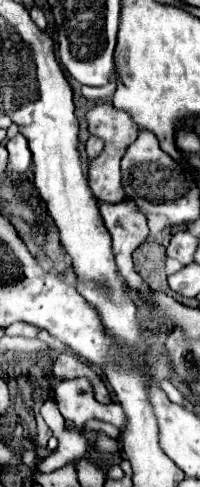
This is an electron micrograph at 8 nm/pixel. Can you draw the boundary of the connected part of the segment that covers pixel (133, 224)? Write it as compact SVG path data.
M120 202L120 204L100 204L100 214L104 218L104 224L112 236L114 242L114 256L118 270L122 278L126 280L128 288L138 292L150 302L152 290L144 284L144 280L134 272L132 266L132 252L140 242L146 240L148 236L148 226L146 226L146 216L142 216L136 208L134 202Z

